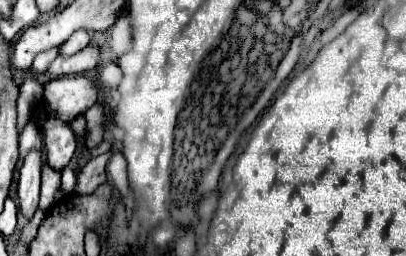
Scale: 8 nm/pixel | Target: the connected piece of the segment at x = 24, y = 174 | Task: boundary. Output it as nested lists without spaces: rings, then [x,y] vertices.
[[[30,150],[24,158],[24,164],[20,168],[20,182],[18,182],[18,202],[20,210],[26,218],[32,218],[32,214],[38,208],[38,194],[40,194],[40,176],[42,176],[42,164],[44,154],[40,150]]]

